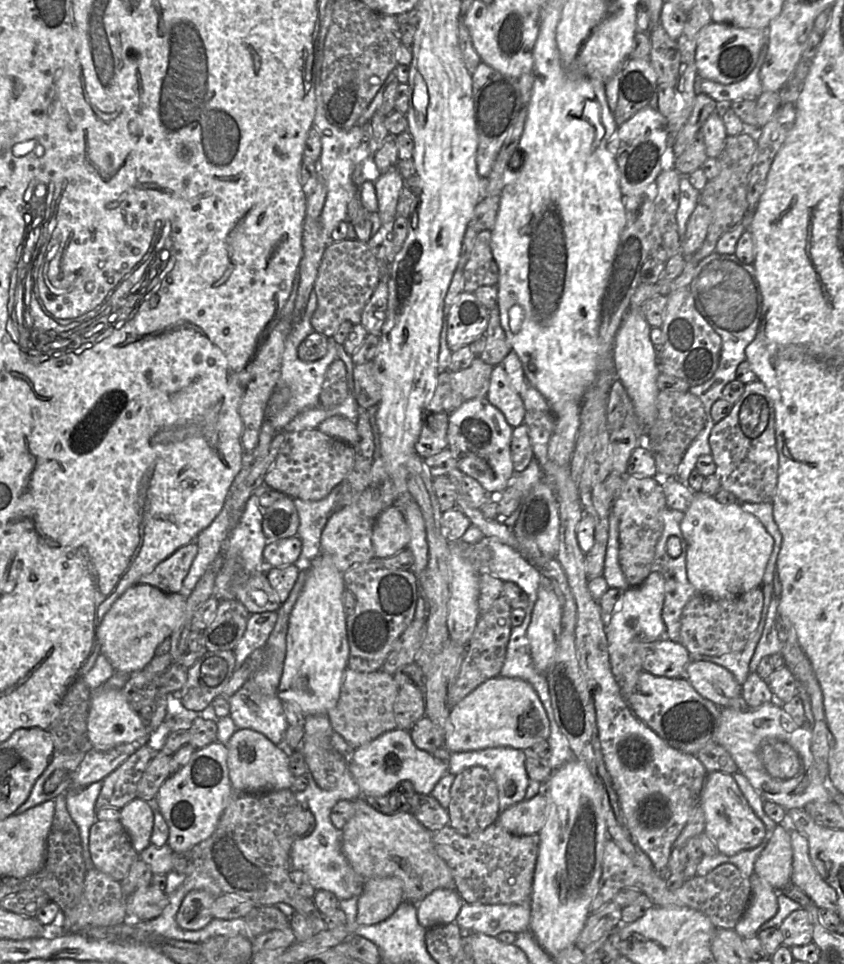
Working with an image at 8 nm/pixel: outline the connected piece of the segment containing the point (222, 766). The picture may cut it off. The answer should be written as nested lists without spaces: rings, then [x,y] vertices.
[[[214,741],[195,750],[188,763],[160,786],[155,800],[168,826],[167,844],[173,852],[191,849],[216,830],[232,792],[227,758],[226,745]]]

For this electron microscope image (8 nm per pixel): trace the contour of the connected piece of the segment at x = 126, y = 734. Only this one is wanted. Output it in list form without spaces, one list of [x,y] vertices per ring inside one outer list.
[[[103,688],[92,691],[87,717],[87,737],[91,748],[107,751],[121,744],[140,743],[147,736],[147,727],[138,712],[130,706],[121,689]]]

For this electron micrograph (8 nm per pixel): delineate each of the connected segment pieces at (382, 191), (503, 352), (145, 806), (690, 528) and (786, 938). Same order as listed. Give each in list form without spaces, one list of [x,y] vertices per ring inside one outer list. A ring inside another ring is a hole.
[[[393,168],[375,180],[374,186],[378,200],[378,214],[382,224],[393,224],[397,217],[396,208],[399,195],[404,187],[404,179],[397,170]]]
[[[499,308],[490,310],[490,317],[486,335],[486,345],[482,353],[478,355],[485,363],[497,366],[511,351],[506,334],[501,327]]]
[[[135,798],[120,809],[120,818],[131,844],[141,853],[151,844],[154,814],[148,802]]]
[[[695,492],[680,528],[686,540],[688,581],[699,594],[718,600],[733,599],[762,586],[773,538],[756,517],[742,510],[741,503],[724,505],[713,496]]]
[[[804,907],[791,912],[778,928],[782,934],[783,944],[789,948],[813,942],[813,925]]]

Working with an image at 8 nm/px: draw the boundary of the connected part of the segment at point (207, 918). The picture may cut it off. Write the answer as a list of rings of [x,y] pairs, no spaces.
[[[192,890],[183,899],[176,915],[179,927],[187,931],[204,928],[213,919],[215,897],[204,890]]]

